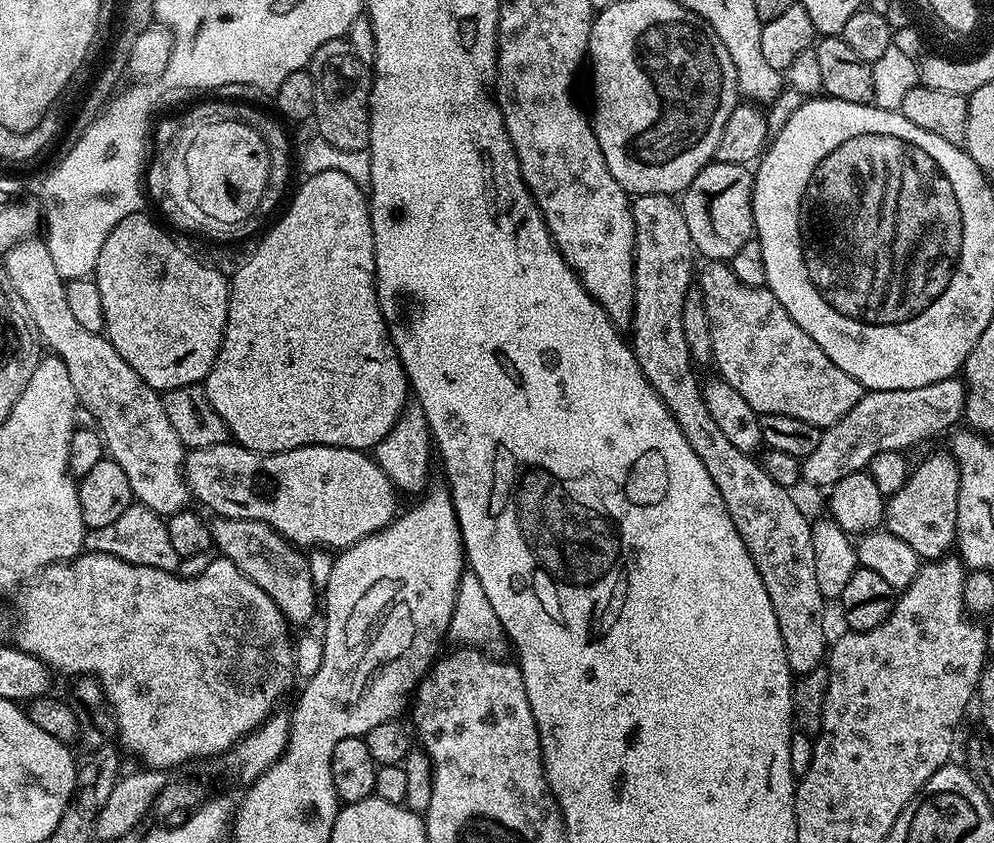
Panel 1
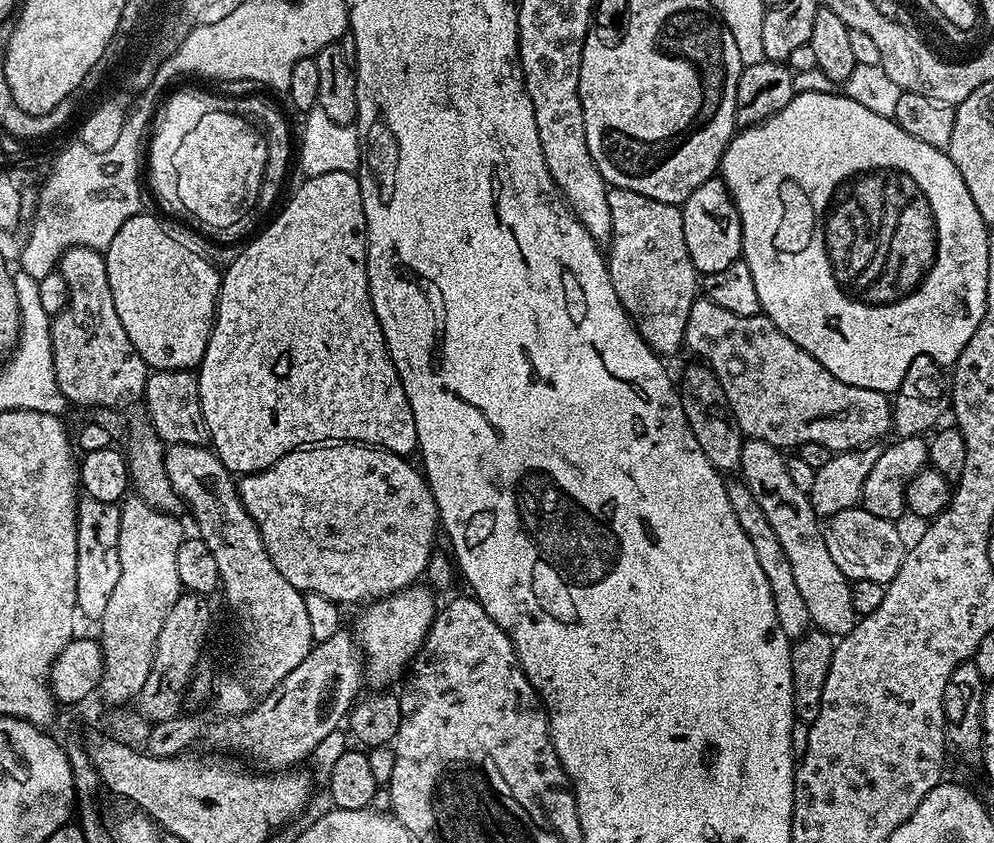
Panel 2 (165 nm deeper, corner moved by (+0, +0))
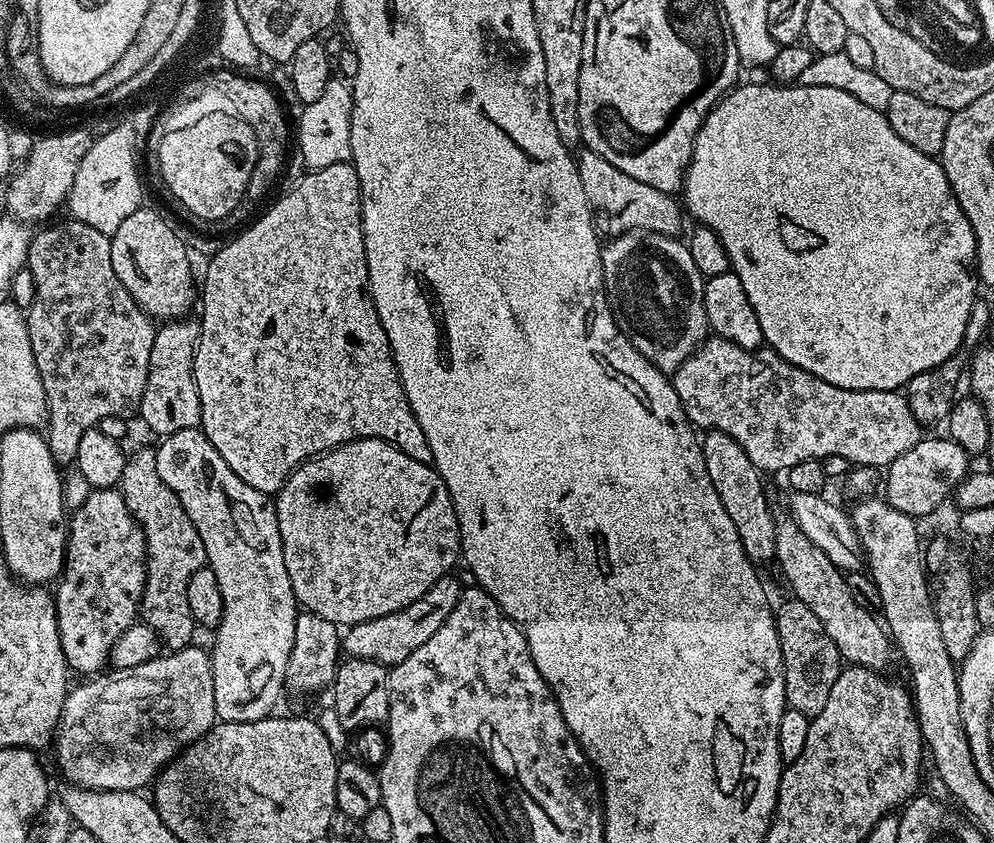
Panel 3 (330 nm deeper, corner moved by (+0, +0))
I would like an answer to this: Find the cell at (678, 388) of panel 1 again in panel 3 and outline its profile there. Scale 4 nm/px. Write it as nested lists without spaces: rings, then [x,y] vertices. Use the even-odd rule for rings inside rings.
[[[587,150],[581,153],[581,156],[575,157],[578,178],[582,178],[582,190],[586,190],[594,223],[605,237],[621,236],[624,232],[660,232],[664,236],[675,237],[681,235],[686,216],[681,201],[673,193],[654,190],[654,186],[646,186],[646,182],[630,178],[630,174],[618,170],[618,166],[606,162],[606,158],[598,154]]]

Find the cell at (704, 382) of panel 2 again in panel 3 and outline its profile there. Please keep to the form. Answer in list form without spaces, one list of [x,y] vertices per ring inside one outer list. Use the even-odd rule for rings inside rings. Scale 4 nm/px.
[[[715,430],[703,433],[700,449],[706,462],[706,474],[710,474],[710,482],[714,490],[718,490],[718,498],[722,498],[722,506],[726,506],[726,514],[730,514],[730,522],[734,522],[734,530],[738,530],[738,538],[742,538],[742,550],[752,559],[752,563],[763,566],[776,555],[774,546],[774,530],[777,517],[772,516],[772,508],[768,505],[768,496],[764,493],[764,480],[760,469],[746,458],[746,450],[730,438],[730,434],[722,434]]]

